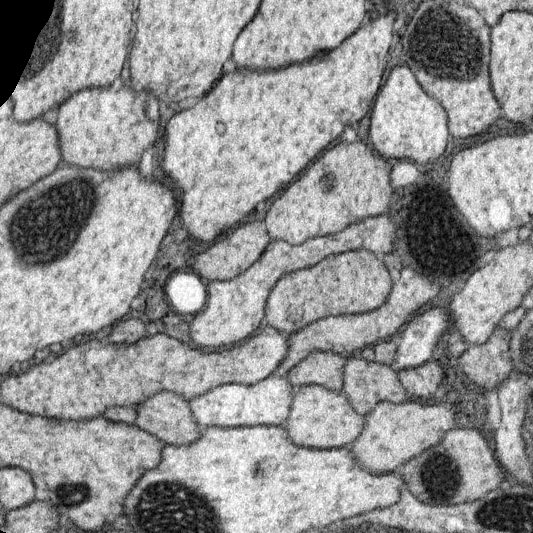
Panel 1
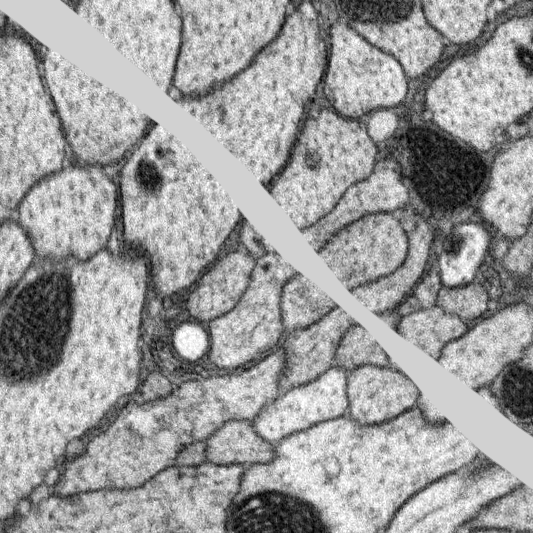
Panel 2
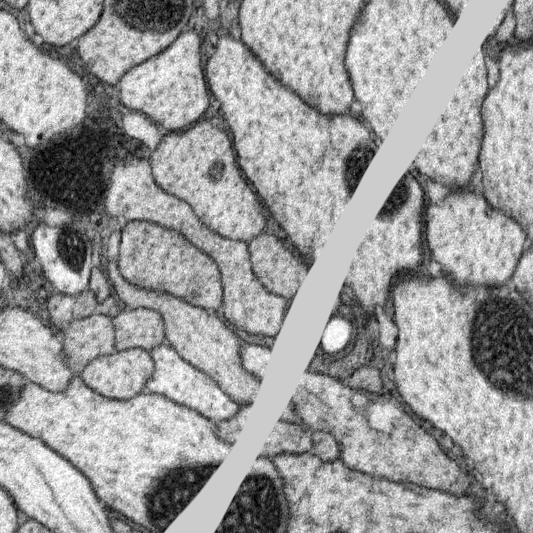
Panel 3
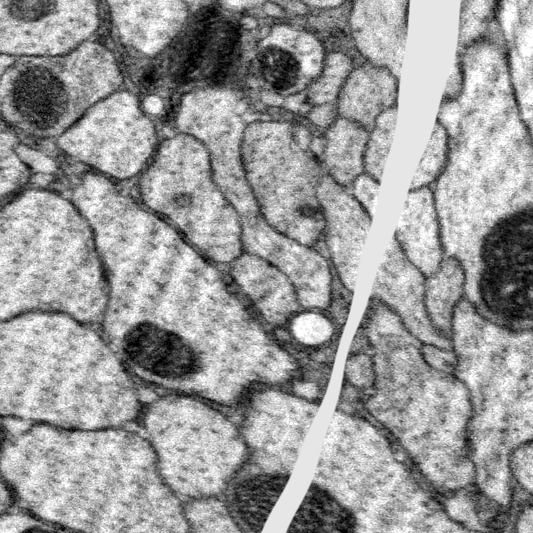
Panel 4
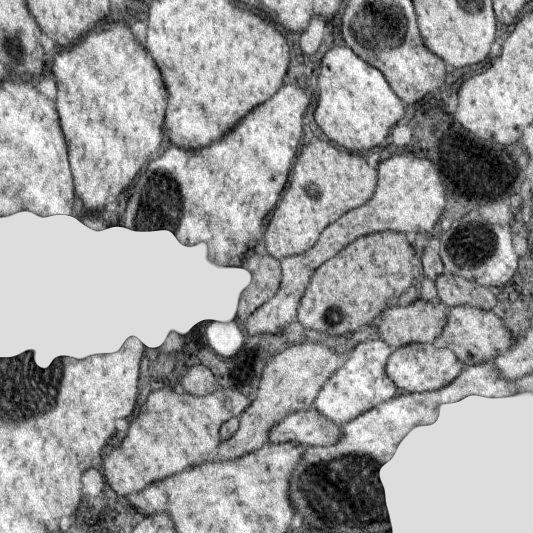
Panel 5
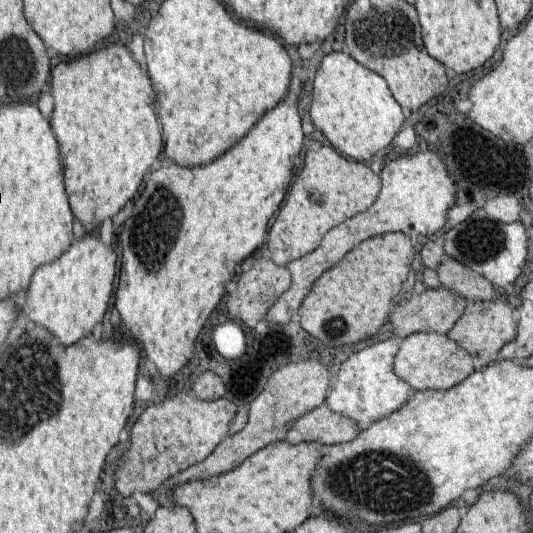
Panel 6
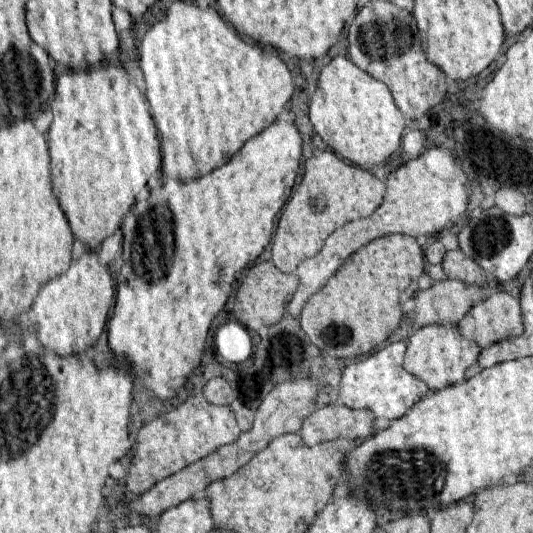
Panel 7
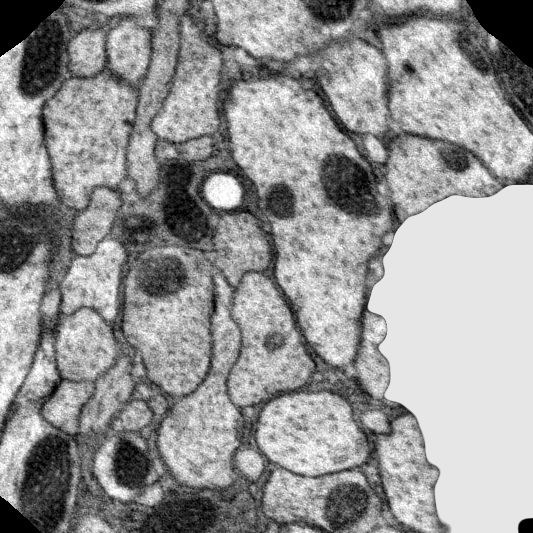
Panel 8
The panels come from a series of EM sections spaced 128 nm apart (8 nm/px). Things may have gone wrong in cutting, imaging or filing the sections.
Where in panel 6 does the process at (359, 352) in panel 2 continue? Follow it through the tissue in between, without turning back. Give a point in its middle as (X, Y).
(438, 310)

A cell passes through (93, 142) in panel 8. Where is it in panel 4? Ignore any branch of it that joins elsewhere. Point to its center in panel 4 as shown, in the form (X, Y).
(515, 375)

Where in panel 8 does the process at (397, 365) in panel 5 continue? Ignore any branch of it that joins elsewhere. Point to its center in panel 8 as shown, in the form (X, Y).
(86, 348)

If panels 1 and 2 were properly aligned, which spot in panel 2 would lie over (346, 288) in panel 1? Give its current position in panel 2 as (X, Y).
(357, 251)

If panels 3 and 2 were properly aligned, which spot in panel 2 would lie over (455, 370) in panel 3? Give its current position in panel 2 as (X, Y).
(80, 373)

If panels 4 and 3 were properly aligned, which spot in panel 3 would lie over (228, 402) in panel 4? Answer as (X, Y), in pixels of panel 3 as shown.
(421, 283)

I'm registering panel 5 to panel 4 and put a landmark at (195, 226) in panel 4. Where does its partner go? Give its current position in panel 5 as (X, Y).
(288, 203)

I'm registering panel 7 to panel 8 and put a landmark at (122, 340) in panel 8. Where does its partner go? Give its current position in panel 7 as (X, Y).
(419, 321)

